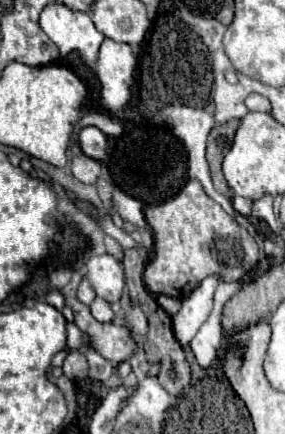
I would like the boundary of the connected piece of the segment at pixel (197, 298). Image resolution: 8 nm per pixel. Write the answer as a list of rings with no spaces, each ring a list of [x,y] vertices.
[[[211,274],[207,276],[193,292],[189,298],[183,300],[181,310],[173,316],[173,332],[175,338],[183,344],[183,348],[191,342],[191,338],[197,334],[201,324],[207,320],[211,314],[213,306],[213,292],[219,286],[221,276]]]

